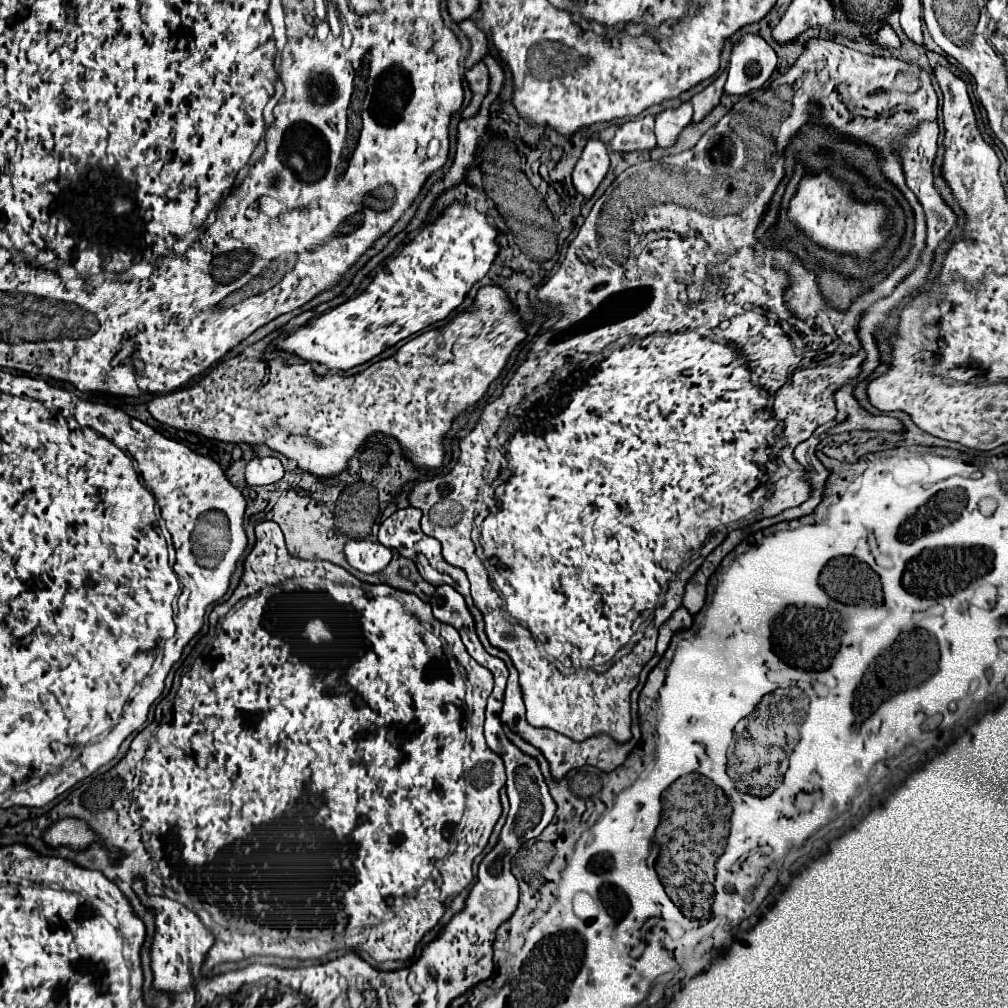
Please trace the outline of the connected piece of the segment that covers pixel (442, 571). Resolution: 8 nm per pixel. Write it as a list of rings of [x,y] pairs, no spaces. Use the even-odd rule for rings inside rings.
[[[407,507],[407,509],[401,509],[397,513],[393,513],[391,517],[387,517],[383,523],[381,523],[381,529],[379,529],[379,543],[383,543],[385,547],[389,549],[399,549],[399,553],[403,557],[415,557],[415,563],[417,563],[417,569],[421,573],[421,577],[433,585],[443,585],[443,583],[449,583],[453,585],[457,591],[461,591],[461,595],[465,595],[467,603],[473,605],[473,597],[469,593],[469,579],[467,579],[467,573],[461,569],[461,567],[453,567],[445,561],[445,557],[441,555],[441,543],[431,537],[431,535],[425,535],[421,531],[421,511],[415,509],[415,507]]]

